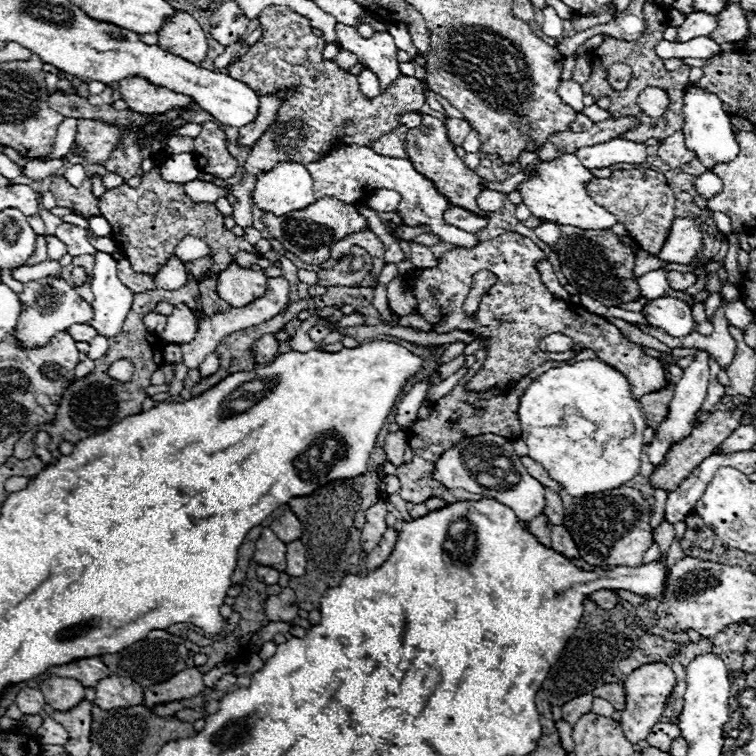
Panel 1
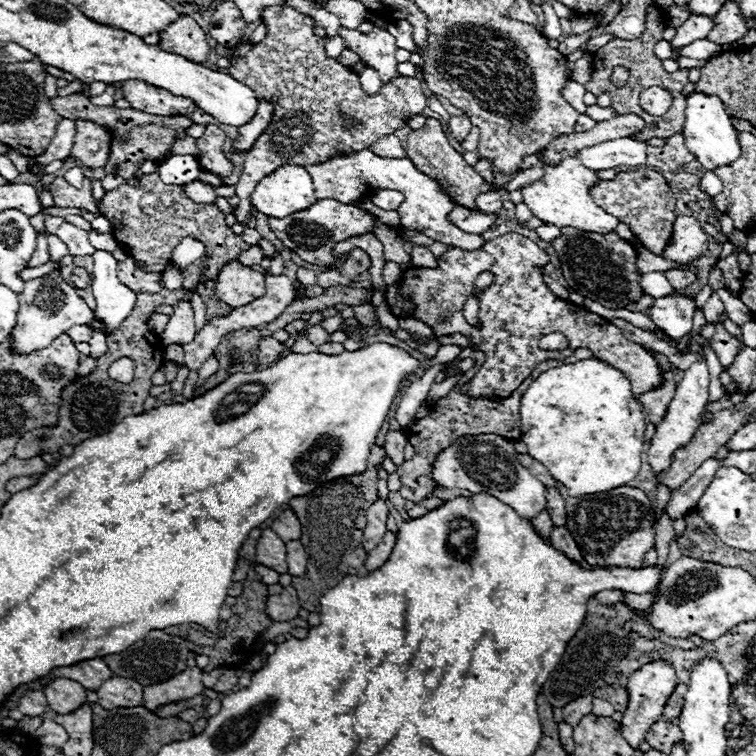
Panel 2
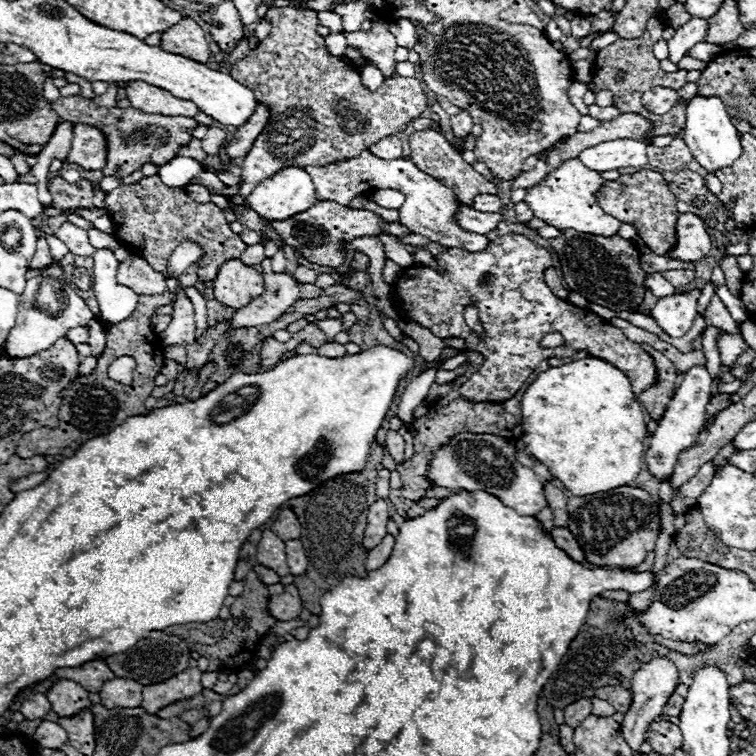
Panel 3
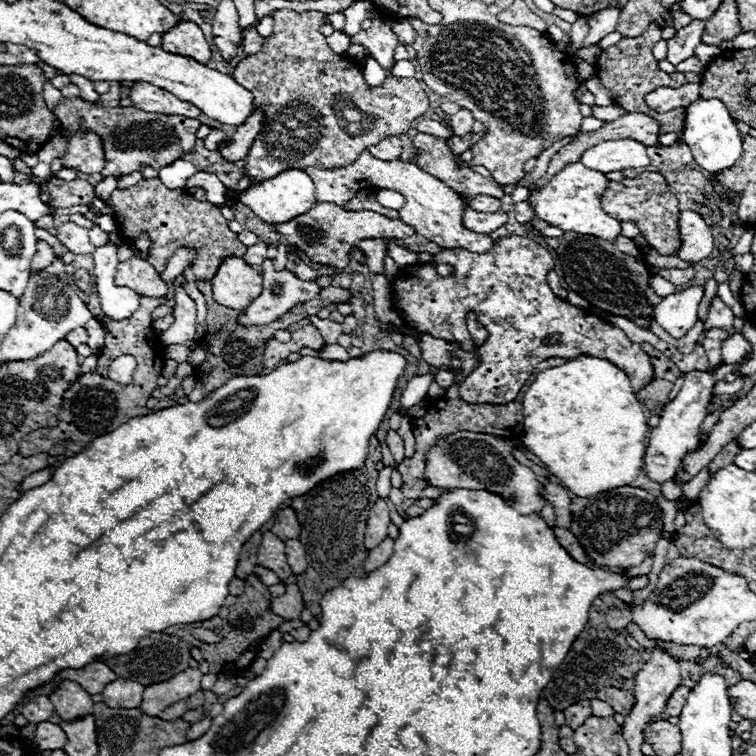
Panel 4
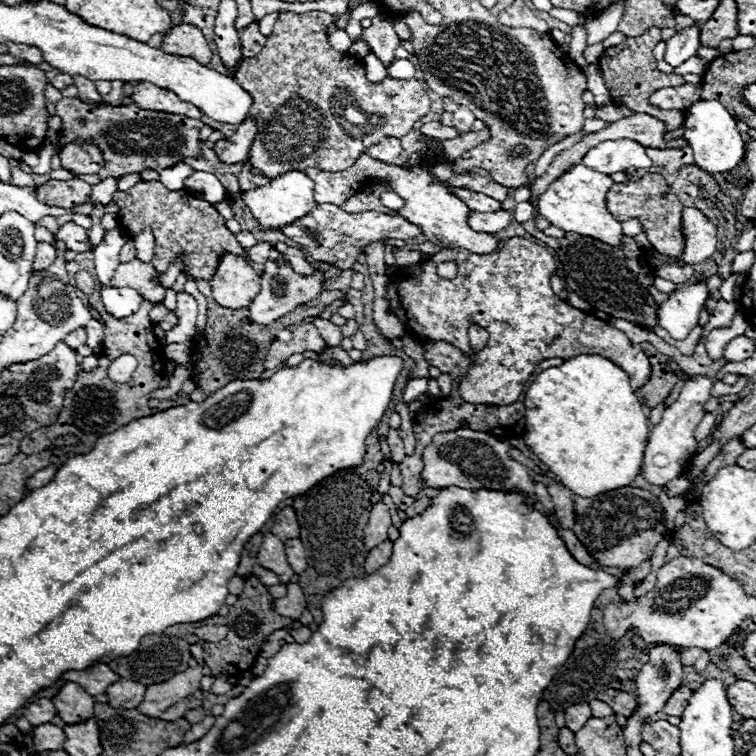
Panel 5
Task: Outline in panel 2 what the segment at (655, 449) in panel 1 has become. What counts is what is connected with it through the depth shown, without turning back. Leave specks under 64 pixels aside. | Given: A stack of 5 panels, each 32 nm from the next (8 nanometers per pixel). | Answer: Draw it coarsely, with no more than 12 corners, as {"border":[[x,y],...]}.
{"border":[[702,358],[684,372],[646,456],[654,474],[704,424],[708,374]]}

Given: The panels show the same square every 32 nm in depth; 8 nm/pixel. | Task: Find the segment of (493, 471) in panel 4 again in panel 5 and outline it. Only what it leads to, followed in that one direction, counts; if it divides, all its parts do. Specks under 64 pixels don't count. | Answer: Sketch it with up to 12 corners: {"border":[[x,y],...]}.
{"border":[[468,428],[424,448],[424,488],[532,494],[510,442]]}

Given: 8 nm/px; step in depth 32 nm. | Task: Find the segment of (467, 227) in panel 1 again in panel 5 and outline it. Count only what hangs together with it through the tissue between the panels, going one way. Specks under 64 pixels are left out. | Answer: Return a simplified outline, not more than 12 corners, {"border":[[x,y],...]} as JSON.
{"border":[[508,210],[472,212],[470,228],[490,234],[504,230],[512,222]]}

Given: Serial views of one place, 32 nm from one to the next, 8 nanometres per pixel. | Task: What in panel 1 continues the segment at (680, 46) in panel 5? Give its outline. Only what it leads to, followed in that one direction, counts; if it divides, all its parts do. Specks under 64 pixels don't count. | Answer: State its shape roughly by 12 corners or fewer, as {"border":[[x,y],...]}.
{"border":[[690,12],[678,28],[676,42],[708,36],[716,16]]}

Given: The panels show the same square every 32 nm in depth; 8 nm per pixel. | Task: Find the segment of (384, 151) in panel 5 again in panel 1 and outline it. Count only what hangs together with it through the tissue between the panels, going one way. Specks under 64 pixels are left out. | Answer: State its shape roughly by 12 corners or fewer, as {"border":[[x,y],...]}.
{"border":[[392,132],[370,148],[380,156],[408,156],[402,140]]}

